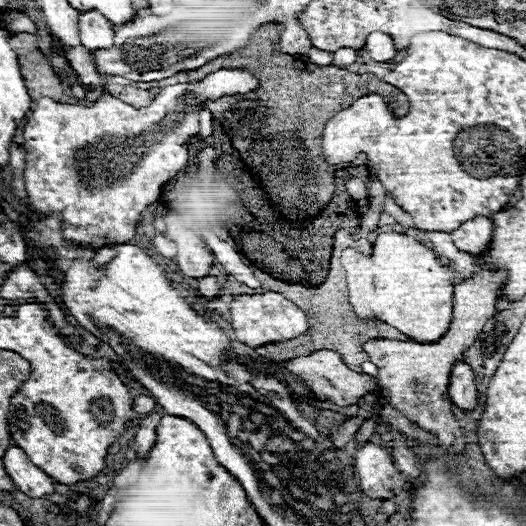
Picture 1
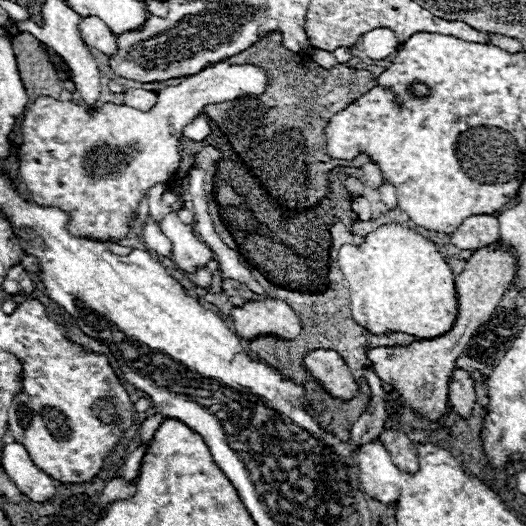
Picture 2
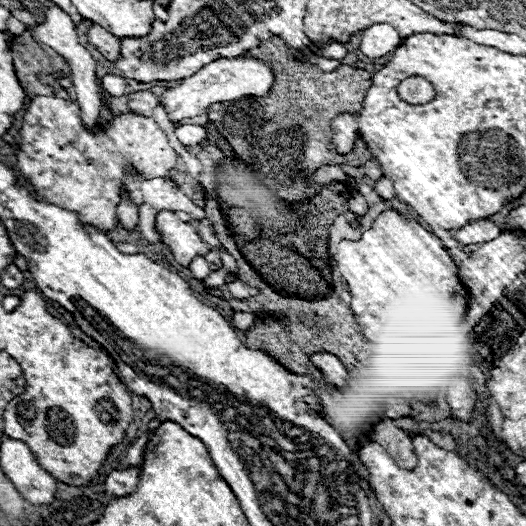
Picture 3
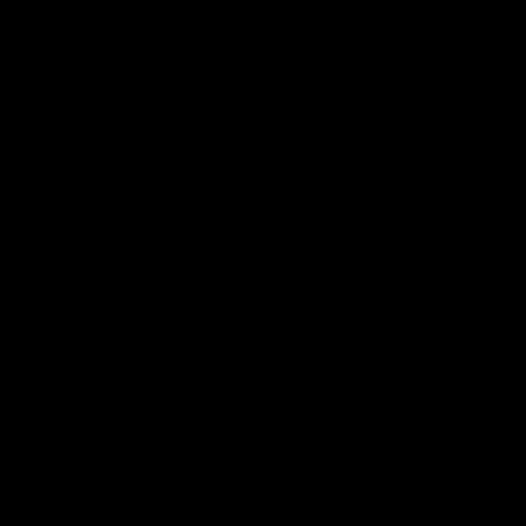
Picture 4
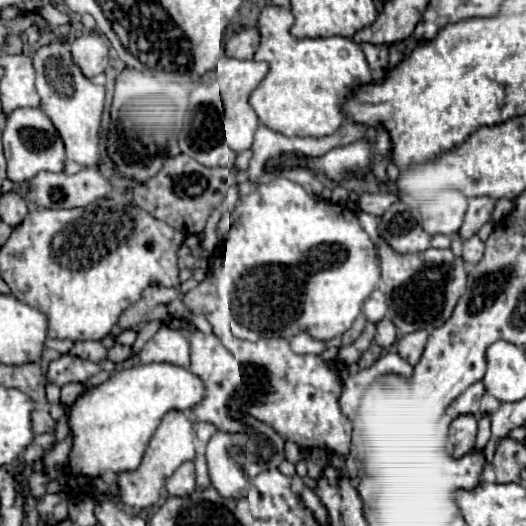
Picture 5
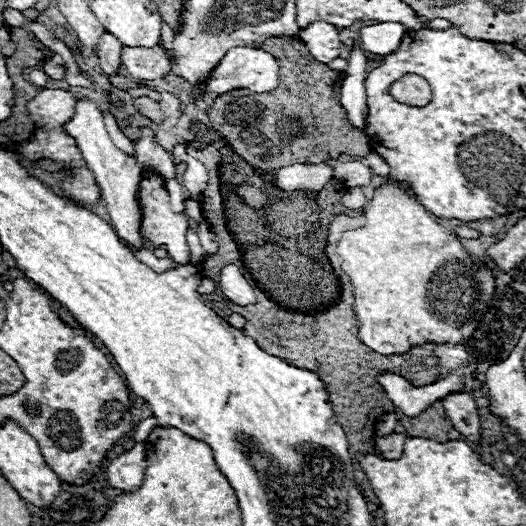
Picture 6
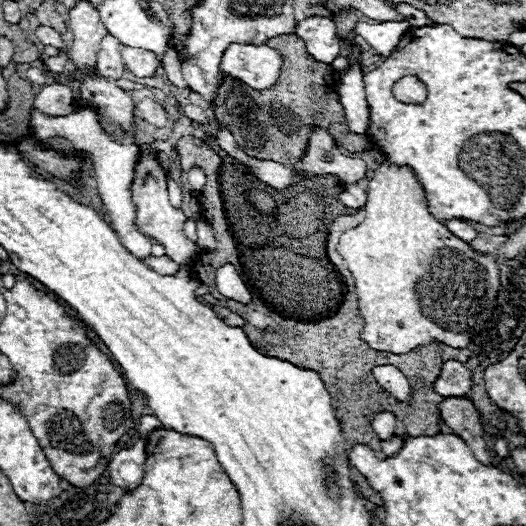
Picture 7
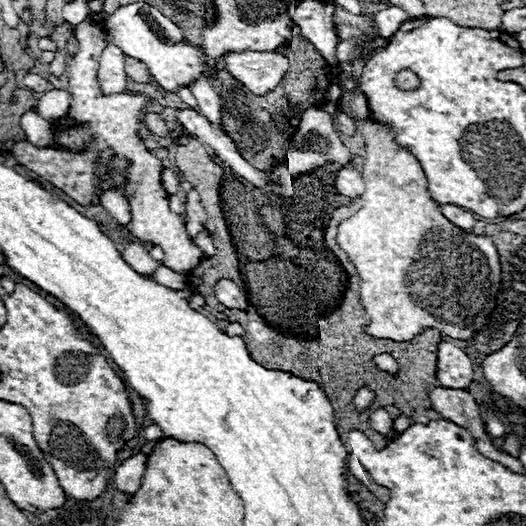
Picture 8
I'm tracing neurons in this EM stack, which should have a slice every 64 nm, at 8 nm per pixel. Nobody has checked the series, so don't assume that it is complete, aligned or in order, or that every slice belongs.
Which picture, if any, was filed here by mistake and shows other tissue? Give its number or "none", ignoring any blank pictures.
5

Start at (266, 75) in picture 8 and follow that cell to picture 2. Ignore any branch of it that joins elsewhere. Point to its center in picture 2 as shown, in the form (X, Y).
(97, 165)

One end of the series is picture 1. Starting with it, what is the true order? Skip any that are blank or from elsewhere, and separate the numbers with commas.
1, 2, 3, 6, 7, 8

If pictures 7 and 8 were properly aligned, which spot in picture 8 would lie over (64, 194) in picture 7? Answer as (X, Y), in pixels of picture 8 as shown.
(66, 204)

